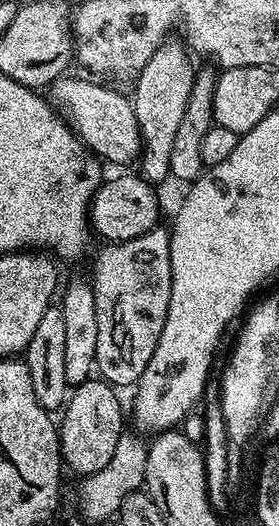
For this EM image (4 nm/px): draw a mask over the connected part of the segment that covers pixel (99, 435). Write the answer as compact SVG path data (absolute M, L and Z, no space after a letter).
M91 380L73 387L64 403L60 417L60 445L62 460L67 471L79 476L96 473L112 459L124 425L119 391L105 380Z

